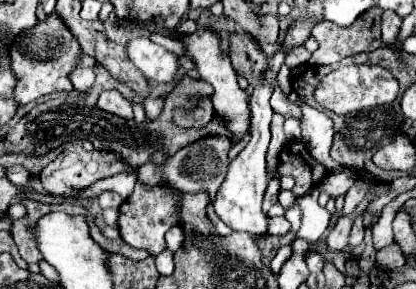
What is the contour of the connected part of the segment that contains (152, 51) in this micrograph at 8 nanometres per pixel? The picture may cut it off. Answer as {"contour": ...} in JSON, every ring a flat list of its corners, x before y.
{"contour":[[146,35,134,37,128,45,130,61,152,81,156,83,174,83,174,77,180,69,178,57,168,53,164,47,152,43]]}

